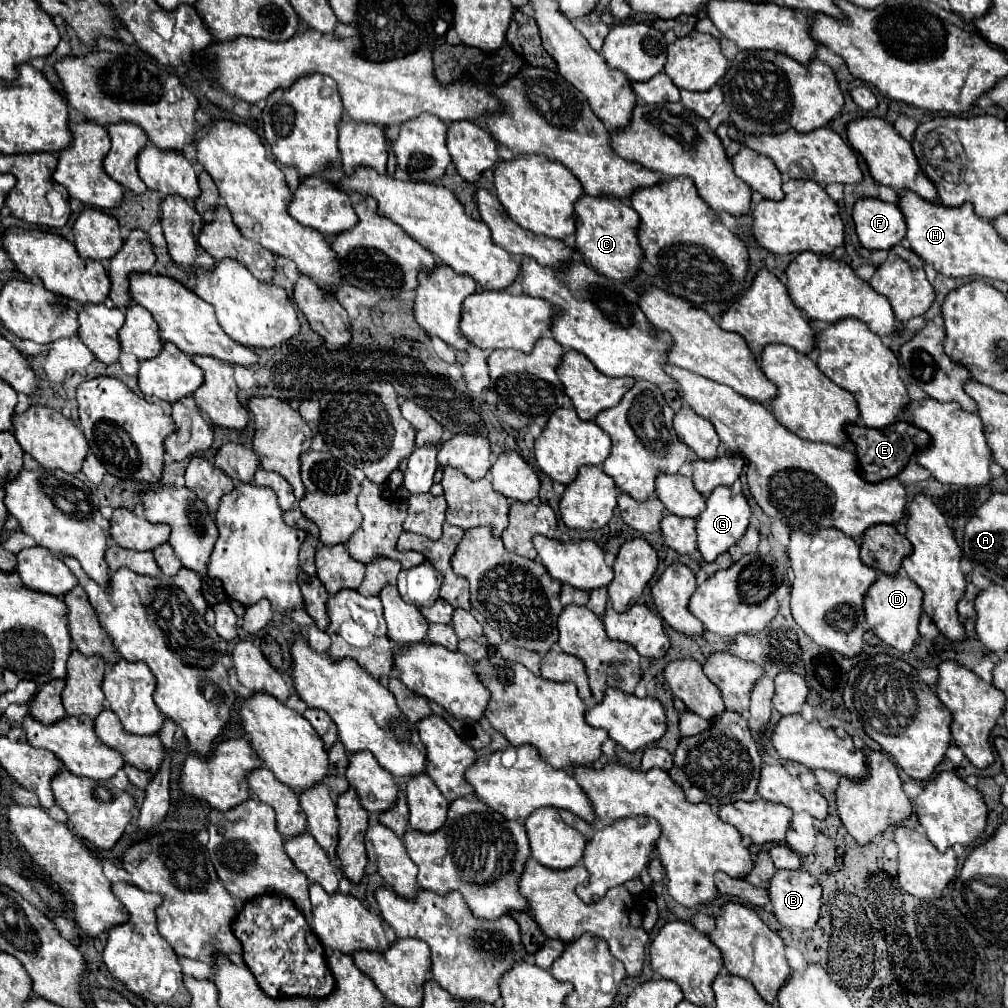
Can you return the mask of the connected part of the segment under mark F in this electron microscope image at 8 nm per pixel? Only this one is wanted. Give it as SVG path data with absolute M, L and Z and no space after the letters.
M860 199L854 203L852 219L856 225L856 235L866 249L890 249L906 235L904 215L894 203Z

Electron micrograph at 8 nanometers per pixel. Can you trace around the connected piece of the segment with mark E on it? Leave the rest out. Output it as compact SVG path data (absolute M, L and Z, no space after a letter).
M898 421L894 425L888 425L884 429L870 429L870 427L860 427L860 431L856 433L856 425L848 425L846 433L850 437L850 441L856 445L856 457L860 463L860 473L864 473L864 479L870 483L878 483L890 477L896 477L904 465L912 459L912 455L916 455L920 449L924 449L930 441L928 433L916 429L914 425L906 423L906 421Z

